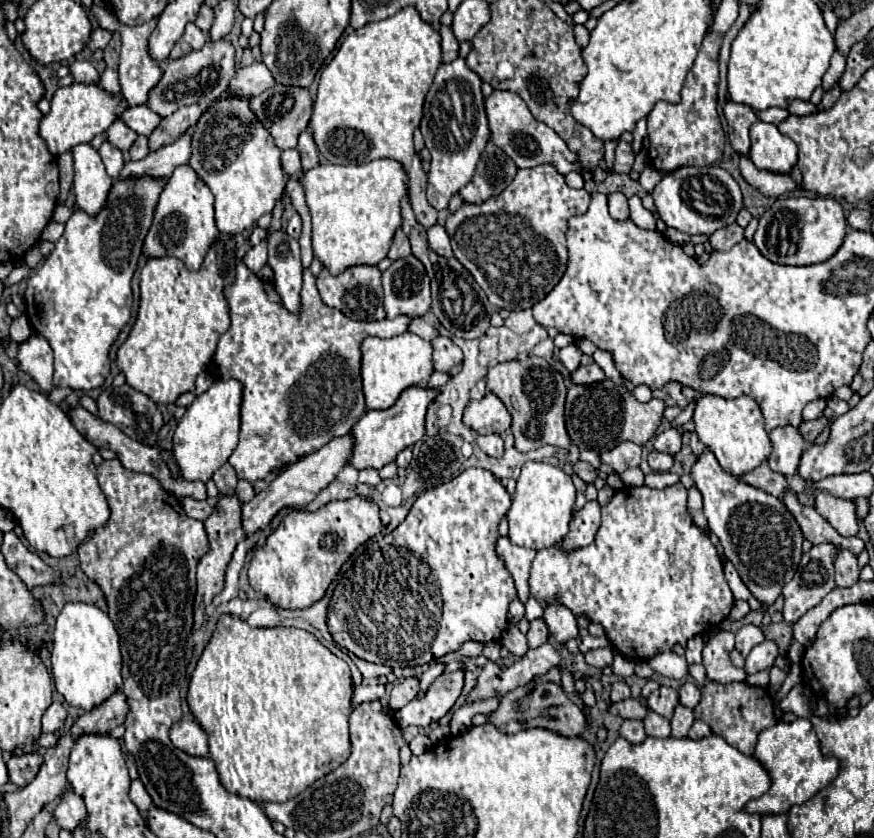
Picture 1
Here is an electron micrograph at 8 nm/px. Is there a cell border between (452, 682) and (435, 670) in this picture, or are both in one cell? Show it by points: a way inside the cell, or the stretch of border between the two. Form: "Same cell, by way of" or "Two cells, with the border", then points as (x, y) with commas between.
Two cells, with the border (417, 697), (424, 696), (428, 692), (428, 688), (434, 683), (434, 680), (437, 680), (438, 676), (441, 676), (443, 673)

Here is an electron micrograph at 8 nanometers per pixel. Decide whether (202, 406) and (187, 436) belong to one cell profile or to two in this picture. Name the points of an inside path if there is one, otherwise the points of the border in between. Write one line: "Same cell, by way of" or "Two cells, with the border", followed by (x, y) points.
Same cell, by way of (191, 421)

